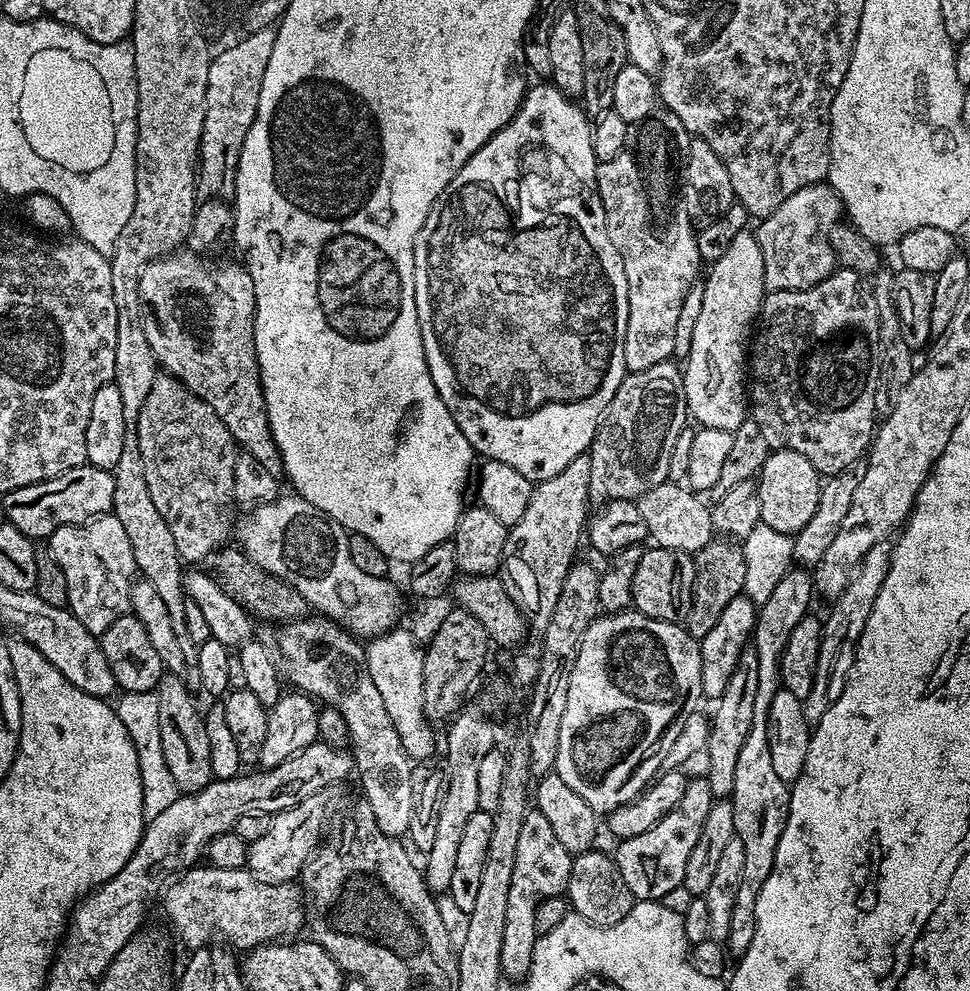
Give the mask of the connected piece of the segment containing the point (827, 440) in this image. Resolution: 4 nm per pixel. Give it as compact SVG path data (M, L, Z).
M837 267L836 271L831 272L826 279L809 288L768 292L765 295L764 303L760 305L758 327L754 332L754 343L750 348L750 419L758 422L758 427L762 429L769 449L794 450L798 454L802 454L802 458L810 458L810 466L814 466L816 471L825 477L846 470L867 453L872 442L874 429L878 424L876 407L874 406L874 386L878 386L876 339L878 338L879 321L878 306L871 287L866 283L865 277L849 268Z

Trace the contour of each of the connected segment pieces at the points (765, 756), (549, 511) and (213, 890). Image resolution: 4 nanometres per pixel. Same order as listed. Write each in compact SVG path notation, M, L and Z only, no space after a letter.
M792 566L771 591L770 598L759 605L756 613L756 630L754 647L758 654L758 695L754 698L754 722L750 726L750 734L746 734L746 742L742 742L742 751L738 754L738 767L734 770L734 790L730 803L734 810L735 836L742 838L742 847L746 853L746 862L742 869L742 886L738 886L738 899L734 901L734 919L730 922L730 934L726 948L733 957L739 958L750 950L750 942L754 942L756 929L756 903L758 894L770 878L770 870L774 866L774 854L778 850L778 838L782 838L782 830L788 817L789 785L778 778L770 759L770 734L768 733L768 711L774 694L781 688L780 659L782 650L786 650L786 642L790 634L802 618L809 615L814 597L814 576L811 571L800 566Z
M587 454L574 458L566 470L554 474L554 478L539 481L530 494L530 506L522 518L508 529L504 563L502 565L502 579L509 598L516 604L527 623L536 630L543 630L550 622L550 614L554 614L554 606L558 603L558 594L562 590L562 582L566 578L569 568L577 559L576 547L586 532L586 521L589 519L588 499L593 495L590 490L590 458Z
M197 866L189 868L183 876L171 881L162 896L164 912L172 923L174 931L180 935L182 943L188 950L205 947L215 932L221 932L227 943L233 949L251 950L262 944L283 941L297 935L300 927L306 924L306 897L301 885L296 882L273 884L257 873L243 868L213 868L211 866Z

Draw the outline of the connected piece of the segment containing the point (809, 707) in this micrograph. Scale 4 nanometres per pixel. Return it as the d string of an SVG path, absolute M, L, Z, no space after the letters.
M888 542L876 544L870 549L864 561L860 563L860 571L852 577L850 586L846 586L844 593L831 605L832 613L829 614L828 620L826 616L823 621L824 637L820 643L816 677L804 706L804 712L808 715L809 721L820 720L829 706L828 680L834 679L836 672L846 674L852 668L856 644L860 641L860 635L866 626L866 618L870 618L870 610L874 610L874 598L878 598L878 590L882 590L882 582L886 578L892 549L893 545Z

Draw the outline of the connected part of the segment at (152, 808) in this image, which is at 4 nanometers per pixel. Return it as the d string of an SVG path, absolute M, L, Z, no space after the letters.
M155 691L124 692L121 697L120 701L115 701L114 707L138 754L138 770L142 778L142 810L145 821L149 821L158 818L158 814L167 810L182 793L170 774L170 766L166 766L166 754L162 754L162 738L158 731L158 698Z

